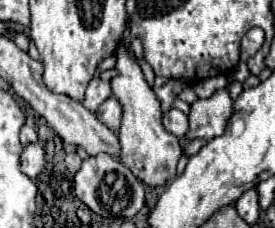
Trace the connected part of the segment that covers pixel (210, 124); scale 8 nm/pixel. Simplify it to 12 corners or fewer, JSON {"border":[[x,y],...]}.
{"border":[[228,90],[190,106],[184,142],[224,134],[234,112]]}

